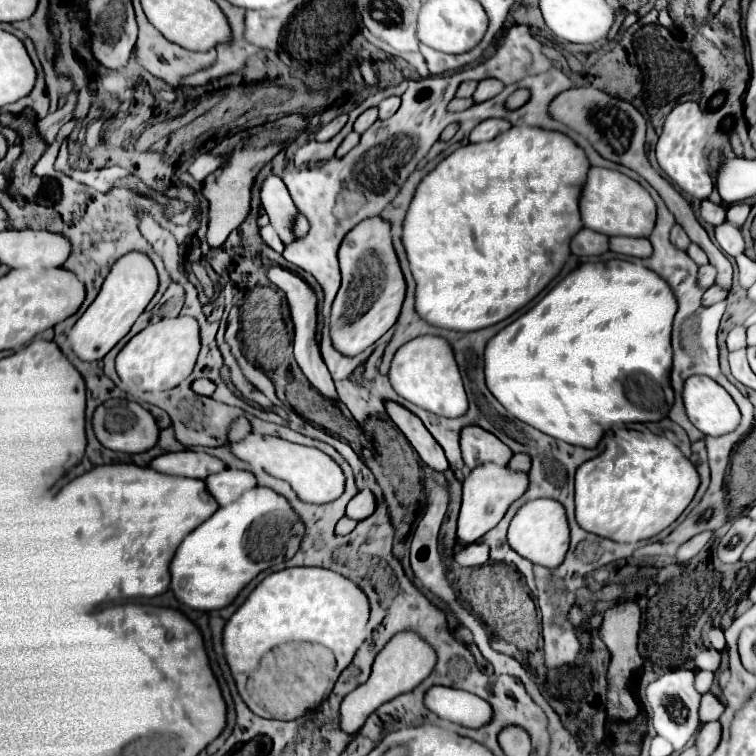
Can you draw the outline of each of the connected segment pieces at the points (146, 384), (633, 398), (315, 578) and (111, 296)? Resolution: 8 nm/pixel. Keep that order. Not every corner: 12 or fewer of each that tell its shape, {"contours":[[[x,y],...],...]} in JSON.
{"contours":[[[194,317],[160,319],[116,357],[130,389],[168,391],[194,369]],[[584,263],[494,335],[530,427],[662,421],[674,293]],[[330,569],[264,577],[222,631],[256,715],[316,709],[368,599]],[[144,253],[112,265],[94,303],[70,329],[82,361],[104,355],[154,297]]]}

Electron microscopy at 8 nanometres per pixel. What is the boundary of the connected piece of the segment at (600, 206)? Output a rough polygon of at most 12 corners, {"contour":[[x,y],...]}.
{"contour":[[592,167],[584,227],[648,237],[656,205],[624,173]]}

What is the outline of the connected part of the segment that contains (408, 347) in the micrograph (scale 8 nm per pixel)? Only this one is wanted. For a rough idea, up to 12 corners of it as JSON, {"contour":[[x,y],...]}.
{"contour":[[442,337],[402,345],[388,377],[400,397],[454,419],[468,409]]}

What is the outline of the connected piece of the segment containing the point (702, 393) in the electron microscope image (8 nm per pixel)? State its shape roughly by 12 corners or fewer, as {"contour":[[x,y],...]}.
{"contour":[[688,377],[682,399],[704,435],[740,423],[734,399],[710,377]]}

